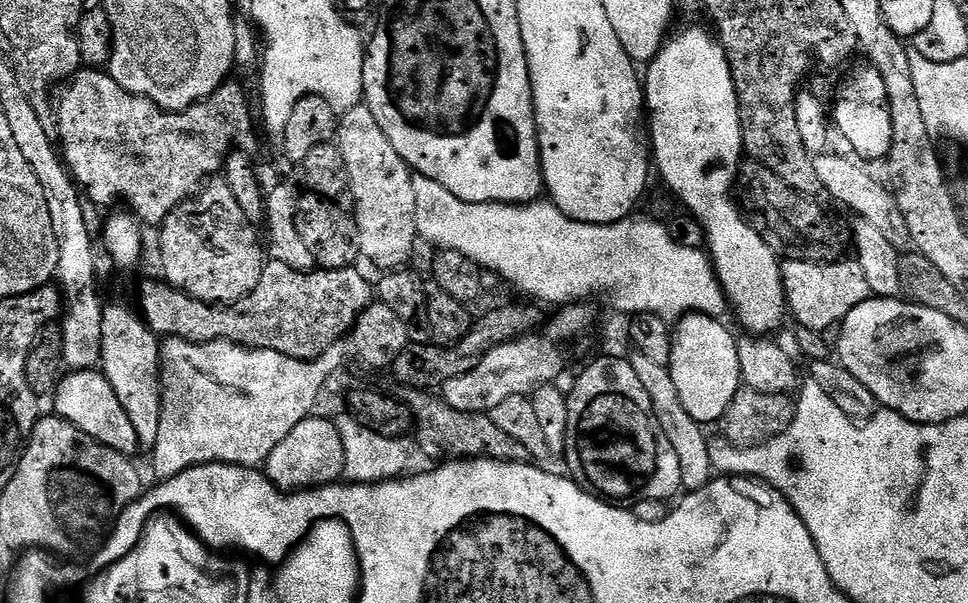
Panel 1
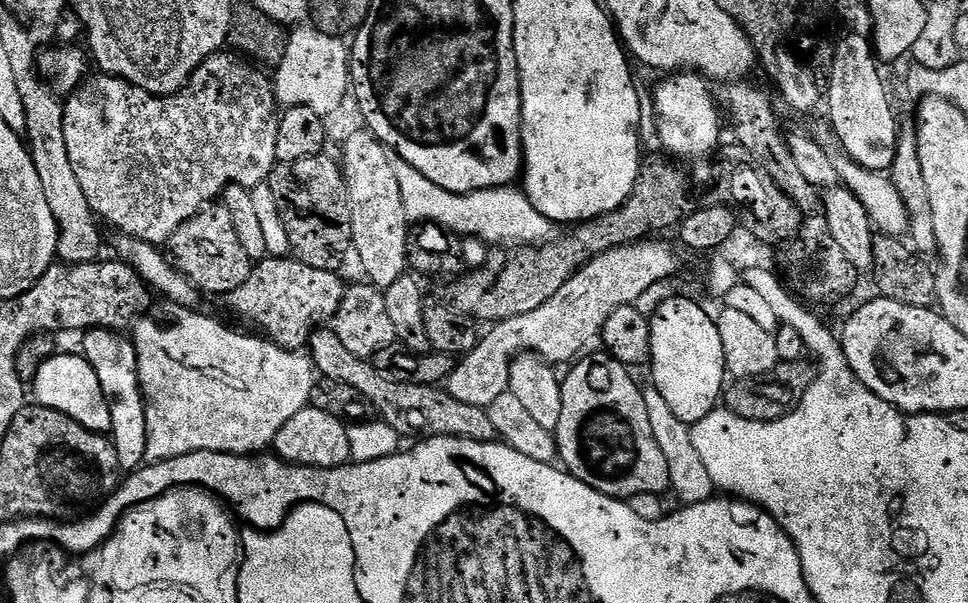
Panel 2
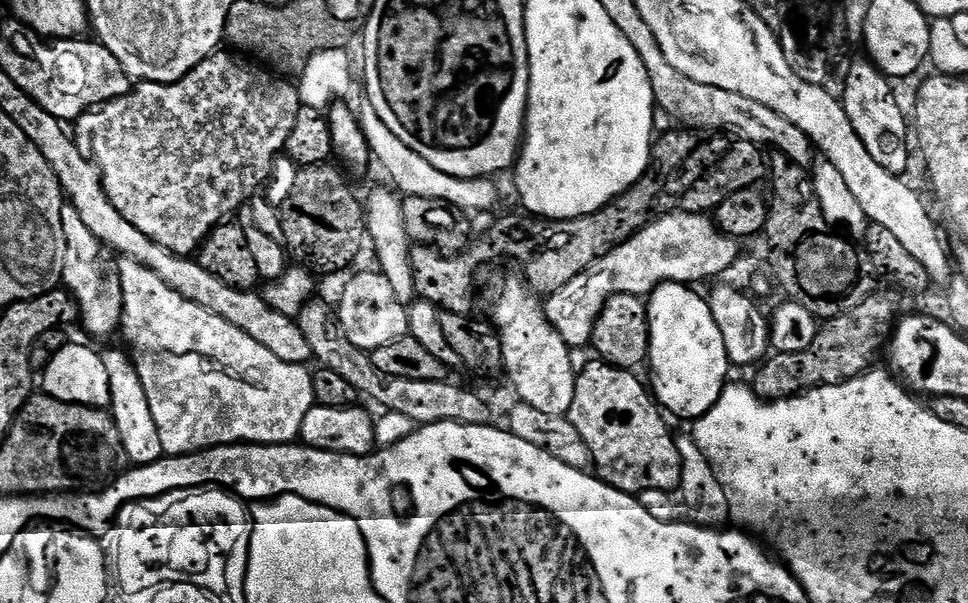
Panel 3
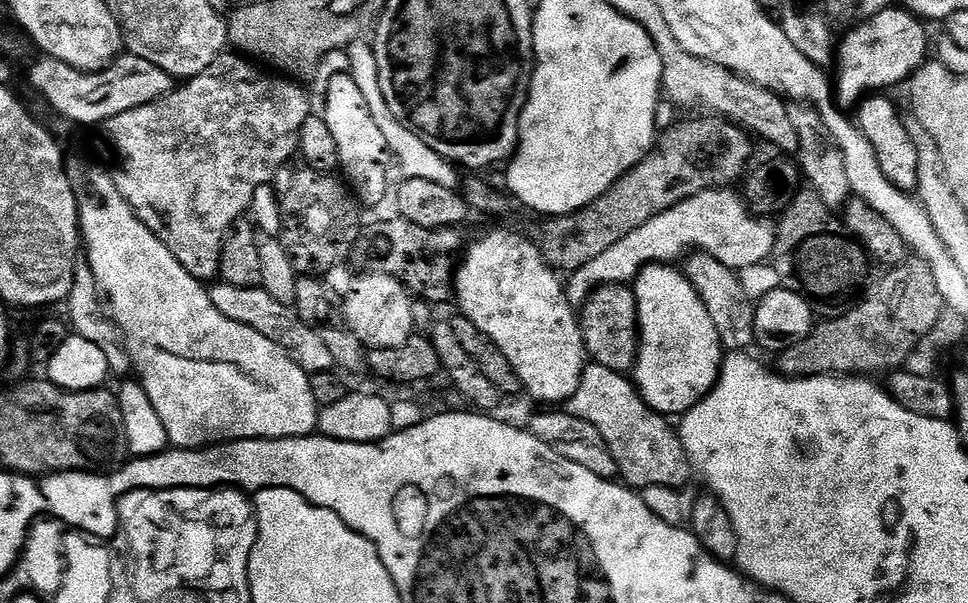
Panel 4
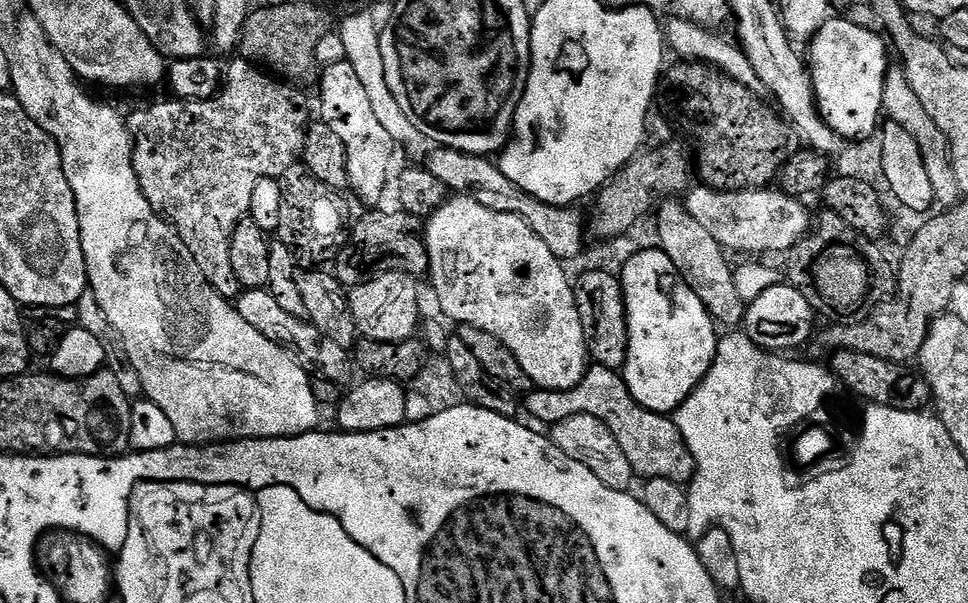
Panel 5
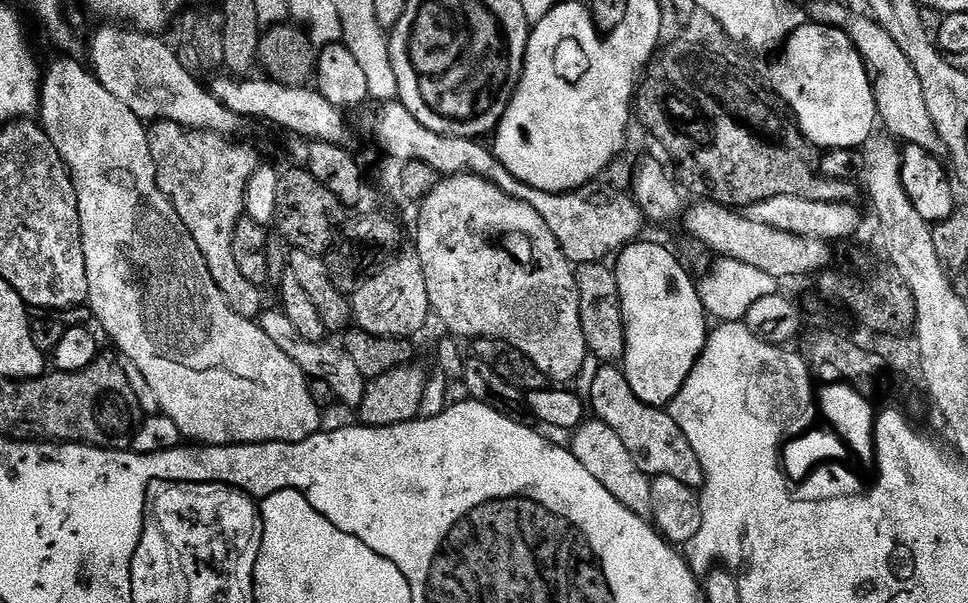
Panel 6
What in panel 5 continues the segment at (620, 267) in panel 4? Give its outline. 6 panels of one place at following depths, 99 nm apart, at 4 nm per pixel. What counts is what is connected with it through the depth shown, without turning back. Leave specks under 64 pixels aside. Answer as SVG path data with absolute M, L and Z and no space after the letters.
M707 186L699 187L693 187L687 193L688 213L694 218L694 222L706 226L706 230L710 230L710 234L714 234L716 241L729 253L787 254L810 231L808 212L795 196L787 196L782 191L768 188L753 188L746 192L719 192Z

